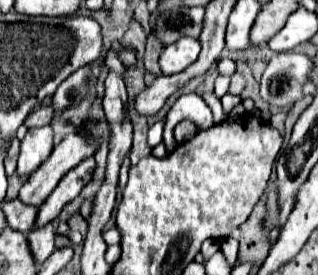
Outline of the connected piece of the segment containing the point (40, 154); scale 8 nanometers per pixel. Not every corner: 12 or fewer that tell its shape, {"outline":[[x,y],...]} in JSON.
{"outline":[[52,126],[30,128],[18,174],[32,174],[52,154]]}

